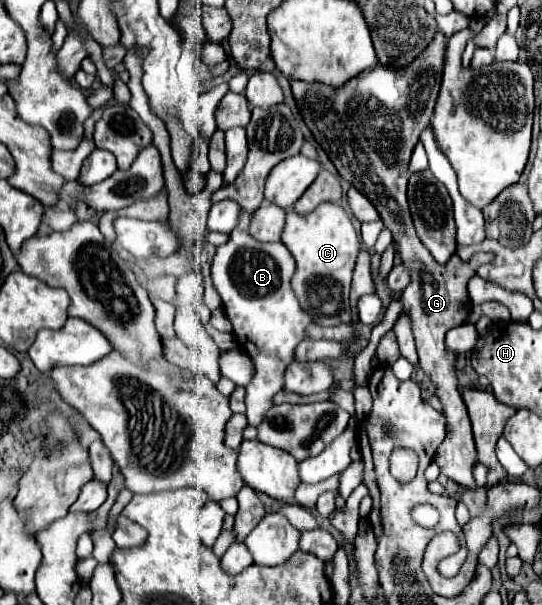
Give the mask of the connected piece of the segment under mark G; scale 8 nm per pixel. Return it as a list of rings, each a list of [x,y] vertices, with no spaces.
[[[438,32],[424,54],[420,54],[420,58],[416,58],[412,66],[404,70],[392,70],[376,64],[374,68],[352,78],[348,84],[344,84],[344,88],[300,80],[290,80],[290,86],[300,114],[304,116],[306,126],[312,130],[316,142],[326,150],[340,176],[374,204],[384,226],[392,230],[402,262],[408,262],[408,266],[412,266],[412,282],[402,292],[400,300],[404,302],[404,310],[410,312],[420,366],[430,376],[436,388],[436,396],[442,402],[442,412],[446,416],[448,428],[444,442],[436,450],[434,462],[440,466],[442,474],[446,474],[454,482],[474,488],[476,484],[472,478],[472,468],[476,464],[476,446],[472,438],[470,418],[462,394],[458,392],[458,354],[446,348],[446,332],[450,328],[462,326],[472,312],[466,284],[476,274],[476,268],[470,262],[462,262],[456,254],[448,260],[448,264],[438,264],[428,254],[424,244],[416,238],[406,202],[408,162],[420,138],[420,132],[430,124],[434,112],[442,82],[446,40],[448,38]]]

